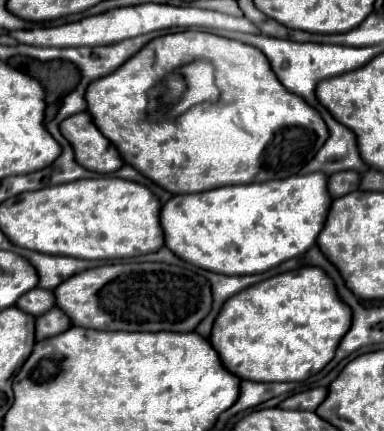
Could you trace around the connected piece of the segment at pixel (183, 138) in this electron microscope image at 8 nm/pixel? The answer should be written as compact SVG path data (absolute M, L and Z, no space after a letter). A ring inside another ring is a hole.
M200 30L164 34L150 40L144 48L140 48L140 52L136 52L136 56L132 56L132 60L126 60L116 72L92 82L86 92L86 104L92 122L116 146L124 164L136 168L142 176L168 190L170 194L192 194L220 186L288 178L292 174L298 174L328 138L328 128L322 116L276 80L266 56L258 48ZM194 58L208 58L216 66L216 86L222 94L220 102L196 104L176 118L150 122L146 118L146 92L152 90L160 80L168 78L168 94L164 100L168 100L168 104L176 100L182 94L184 80L172 70L192 62Z

